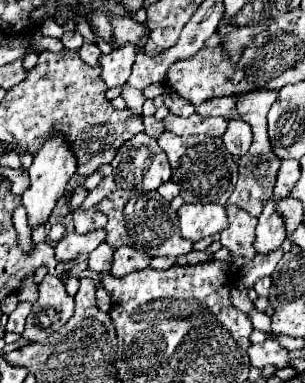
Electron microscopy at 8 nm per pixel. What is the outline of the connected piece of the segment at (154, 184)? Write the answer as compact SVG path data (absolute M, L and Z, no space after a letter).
M138 133L124 143L118 149L112 167L120 189L150 191L170 181L170 165L166 155L158 147L156 139L146 133Z

